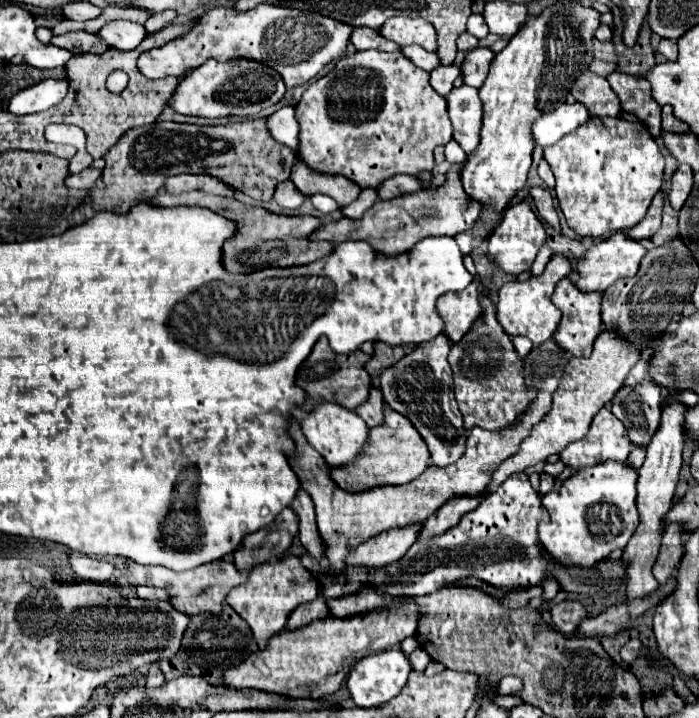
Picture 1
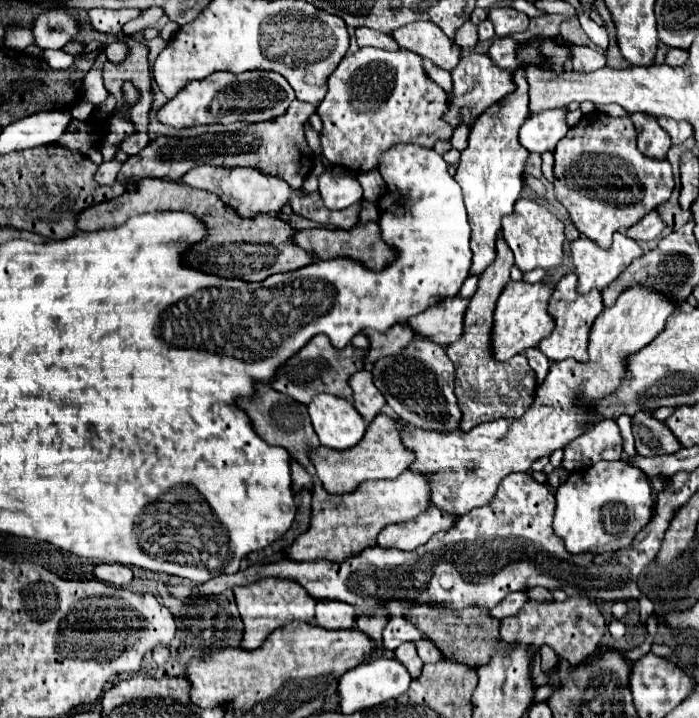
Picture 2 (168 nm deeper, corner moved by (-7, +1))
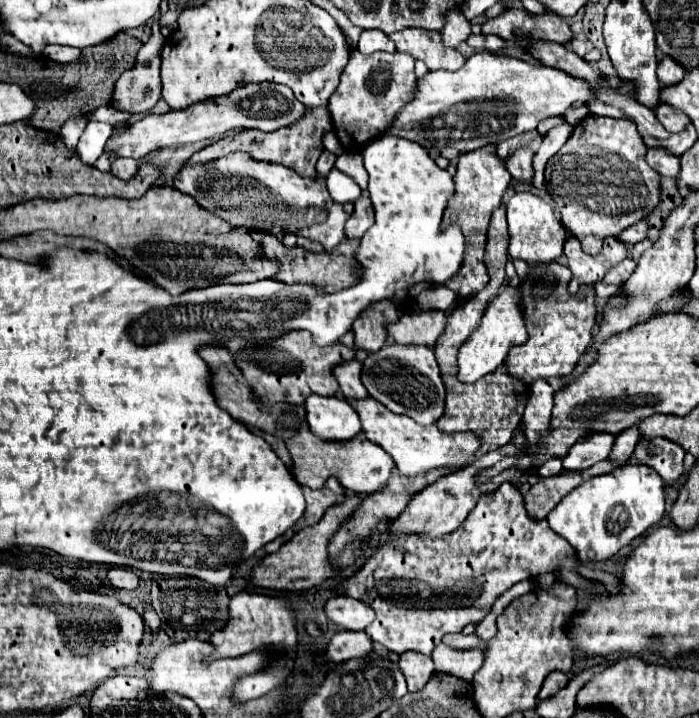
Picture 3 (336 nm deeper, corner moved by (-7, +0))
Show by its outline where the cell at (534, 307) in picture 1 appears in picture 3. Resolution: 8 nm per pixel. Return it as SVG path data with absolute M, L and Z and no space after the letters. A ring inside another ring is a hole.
M507 284L503 288L503 292L497 294L489 302L479 328L461 346L461 350L459 350L459 380L475 382L475 380L483 378L485 374L497 370L505 362L511 346L517 346L521 342L527 342L527 328L523 322L523 306L519 306L519 288L513 284Z

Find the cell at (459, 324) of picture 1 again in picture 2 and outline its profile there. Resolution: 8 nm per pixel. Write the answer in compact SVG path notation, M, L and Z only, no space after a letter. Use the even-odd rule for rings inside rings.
M449 297L447 301L439 301L439 305L411 317L407 323L417 335L447 347L449 343L457 341L463 333L465 309L467 309L467 299Z

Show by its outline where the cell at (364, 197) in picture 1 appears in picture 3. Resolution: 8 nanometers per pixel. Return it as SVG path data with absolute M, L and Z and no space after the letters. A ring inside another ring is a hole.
M243 152L207 164L183 166L173 182L177 190L191 194L199 206L215 212L235 228L247 226L253 230L257 228L259 232L273 232L279 240L283 238L283 232L291 232L321 242L327 252L345 238L343 228L353 212L353 204L335 204L329 198L323 176L303 178L287 166L255 162ZM197 190L201 192L199 198Z

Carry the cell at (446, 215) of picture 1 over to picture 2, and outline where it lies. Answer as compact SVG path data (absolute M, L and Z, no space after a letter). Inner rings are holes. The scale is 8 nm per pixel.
M367 223L367 225L355 225L349 231L341 229L309 229L309 231L299 231L293 237L293 243L301 247L303 251L315 253L317 259L335 259L335 257L347 257L353 261L359 261L363 267L371 271L381 271L389 261L395 259L395 251L389 249L383 239L379 237L379 225L377 223Z

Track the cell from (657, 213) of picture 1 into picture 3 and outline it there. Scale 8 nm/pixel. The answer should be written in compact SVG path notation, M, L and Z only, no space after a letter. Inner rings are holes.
M639 220L637 224L633 224L633 226L629 226L627 230L623 230L617 238L619 238L621 242L625 242L625 244L637 244L637 242L641 242L641 240L647 236L647 230L649 230L647 220Z

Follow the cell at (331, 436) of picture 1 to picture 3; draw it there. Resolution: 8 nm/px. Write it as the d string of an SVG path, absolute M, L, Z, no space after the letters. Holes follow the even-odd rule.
M311 394L305 402L307 422L315 436L327 442L351 440L361 432L359 416L353 406L339 396Z

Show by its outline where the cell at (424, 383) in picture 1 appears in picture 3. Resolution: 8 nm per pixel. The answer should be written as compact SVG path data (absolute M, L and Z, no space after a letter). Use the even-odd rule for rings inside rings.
M387 344L365 358L361 378L371 398L379 400L391 412L409 416L423 426L439 422L445 412L445 384L433 348Z

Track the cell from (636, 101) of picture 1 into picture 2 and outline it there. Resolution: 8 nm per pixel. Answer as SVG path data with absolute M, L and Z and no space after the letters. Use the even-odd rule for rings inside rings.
M633 113L631 119L635 127L641 129L641 133L637 135L639 151L651 159L667 159L667 151L671 149L671 139L667 137L667 133L663 133L663 129L659 129L657 121L643 113Z

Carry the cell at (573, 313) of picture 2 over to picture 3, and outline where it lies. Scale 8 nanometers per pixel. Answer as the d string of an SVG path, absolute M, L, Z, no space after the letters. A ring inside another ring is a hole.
M535 264L529 270L525 282L519 282L525 304L525 324L529 340L511 348L505 364L511 376L531 384L535 378L561 378L571 374L579 358L591 344L591 332L597 324L597 306L593 286L581 286L577 294L567 292L571 270L563 264Z

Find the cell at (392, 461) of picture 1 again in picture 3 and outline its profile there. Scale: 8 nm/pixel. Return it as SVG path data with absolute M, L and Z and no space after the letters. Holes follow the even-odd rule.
M303 424L299 426L297 436L287 440L287 448L293 458L293 474L297 482L313 490L323 488L327 478L335 476L345 490L351 490L355 494L371 494L387 482L395 468L393 458L383 448L375 446L375 442L367 442L367 436L363 432L351 438L351 442L323 442L311 434L307 424Z

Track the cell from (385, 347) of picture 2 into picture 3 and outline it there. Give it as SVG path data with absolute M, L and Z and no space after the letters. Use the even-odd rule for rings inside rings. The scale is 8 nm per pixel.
M377 302L367 312L363 312L353 322L355 348L365 350L369 354L381 350L389 342L389 320L399 320L399 310L391 302Z

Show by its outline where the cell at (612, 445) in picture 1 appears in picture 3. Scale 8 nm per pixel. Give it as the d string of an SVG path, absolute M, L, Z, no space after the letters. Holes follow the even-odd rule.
M589 434L583 438L583 442L577 442L571 446L567 456L563 458L563 468L565 470L585 470L599 460L609 458L611 450L615 444L613 434Z

